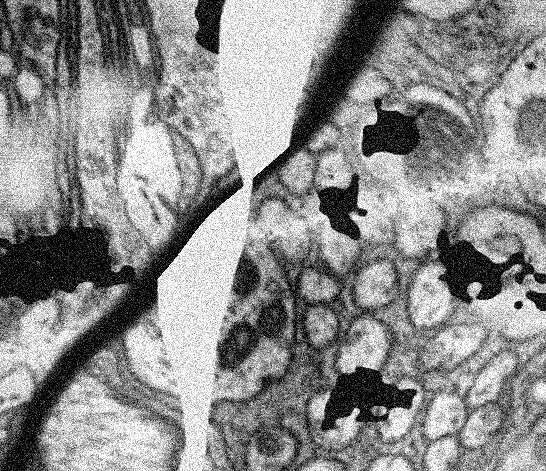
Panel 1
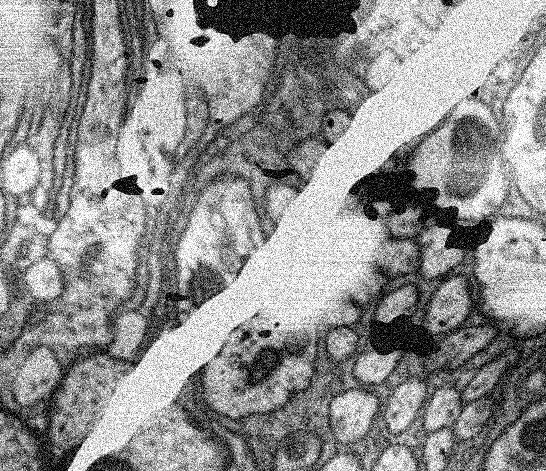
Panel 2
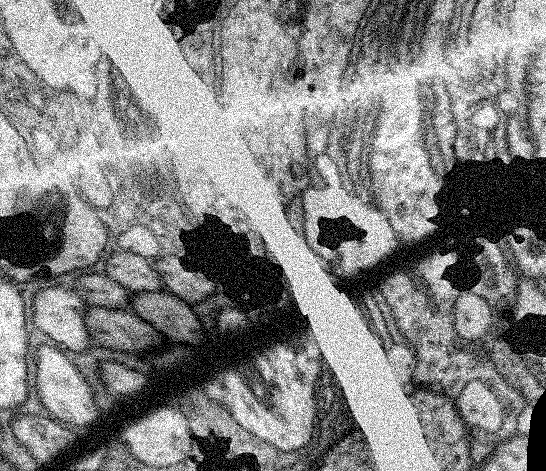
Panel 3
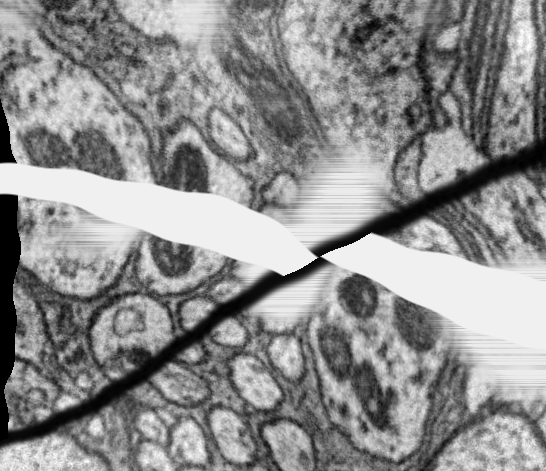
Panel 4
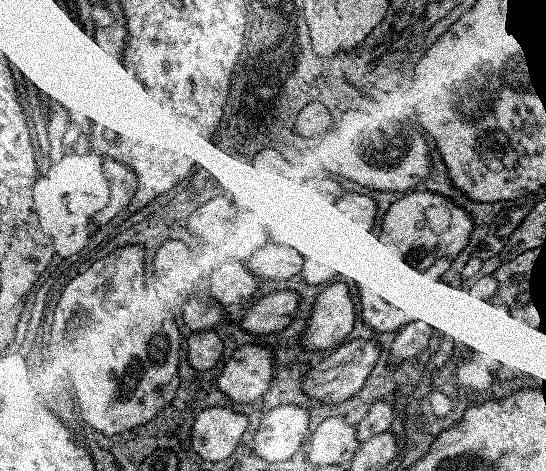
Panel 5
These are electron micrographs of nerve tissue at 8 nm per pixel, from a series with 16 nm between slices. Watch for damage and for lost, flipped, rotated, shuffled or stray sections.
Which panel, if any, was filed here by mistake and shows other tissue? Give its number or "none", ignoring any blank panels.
none

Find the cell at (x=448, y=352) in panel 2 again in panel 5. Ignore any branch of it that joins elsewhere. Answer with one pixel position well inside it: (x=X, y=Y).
(x=343, y=374)

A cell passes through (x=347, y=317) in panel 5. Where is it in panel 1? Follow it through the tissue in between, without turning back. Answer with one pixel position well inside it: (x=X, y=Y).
(x=432, y=300)

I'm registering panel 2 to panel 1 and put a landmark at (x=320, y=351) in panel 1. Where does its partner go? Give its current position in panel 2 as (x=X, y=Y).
(x=340, y=362)

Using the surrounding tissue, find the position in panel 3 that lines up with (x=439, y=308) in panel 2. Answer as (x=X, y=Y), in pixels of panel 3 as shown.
(x=72, y=389)

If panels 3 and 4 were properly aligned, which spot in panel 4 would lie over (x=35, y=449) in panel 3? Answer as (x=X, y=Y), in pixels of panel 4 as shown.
(x=161, y=385)

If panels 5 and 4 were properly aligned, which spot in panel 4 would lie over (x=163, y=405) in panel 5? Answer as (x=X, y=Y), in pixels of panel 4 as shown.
(x=341, y=430)

